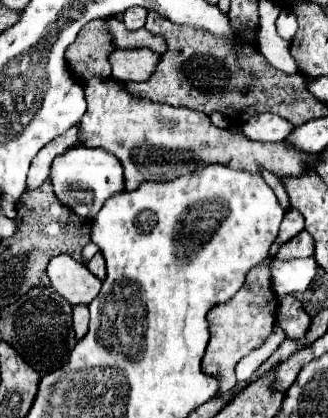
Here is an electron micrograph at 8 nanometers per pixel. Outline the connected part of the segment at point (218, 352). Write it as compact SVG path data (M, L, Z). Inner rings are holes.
M289 209L281 221L279 227L279 235L275 239L275 243L271 245L271 253L269 257L259 263L257 267L253 267L247 273L247 279L243 283L243 287L239 289L237 295L233 295L229 301L213 307L207 315L209 319L209 329L211 329L211 341L207 345L203 363L201 363L201 371L209 377L215 377L219 381L219 391L217 395L223 395L227 391L231 391L237 383L235 379L235 365L255 347L259 347L271 333L273 323L275 323L275 315L277 315L277 295L271 289L271 271L269 271L269 261L275 257L275 253L279 251L279 247L289 241L291 237L295 237L297 233L301 233L303 229L303 221L301 215L295 209Z

